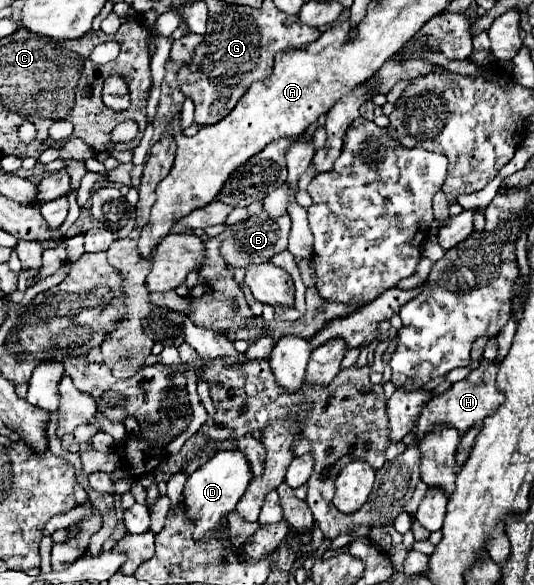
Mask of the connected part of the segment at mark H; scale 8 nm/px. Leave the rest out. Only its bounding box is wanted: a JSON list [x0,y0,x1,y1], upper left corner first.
[402,313,516,445]

